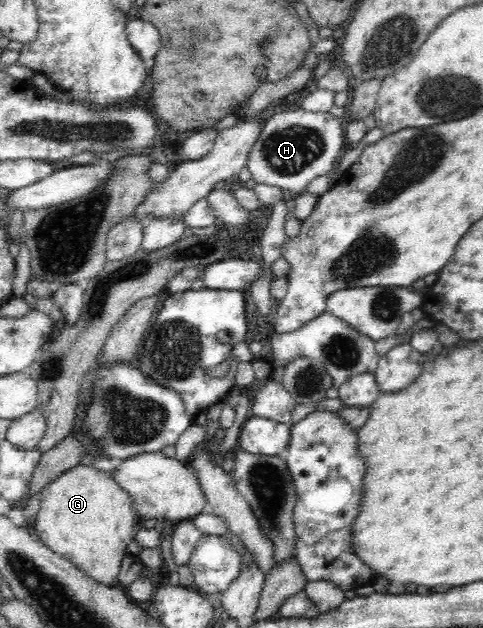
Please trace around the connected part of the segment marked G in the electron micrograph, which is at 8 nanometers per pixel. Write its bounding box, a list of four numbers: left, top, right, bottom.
[35,464,135,586]

